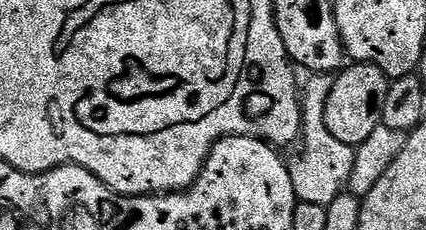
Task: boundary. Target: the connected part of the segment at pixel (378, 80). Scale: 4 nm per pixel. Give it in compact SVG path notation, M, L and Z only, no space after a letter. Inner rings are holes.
M369 62L348 64L335 75L336 83L326 102L325 120L330 134L352 147L361 146L382 125L390 79L382 68Z

